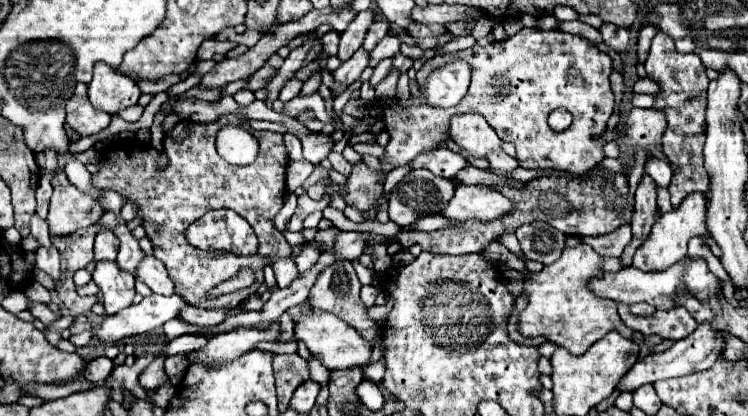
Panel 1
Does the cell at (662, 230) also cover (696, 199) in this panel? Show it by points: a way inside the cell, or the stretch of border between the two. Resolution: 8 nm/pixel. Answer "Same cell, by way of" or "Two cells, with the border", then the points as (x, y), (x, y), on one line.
Same cell, by way of (678, 229), (696, 211)

